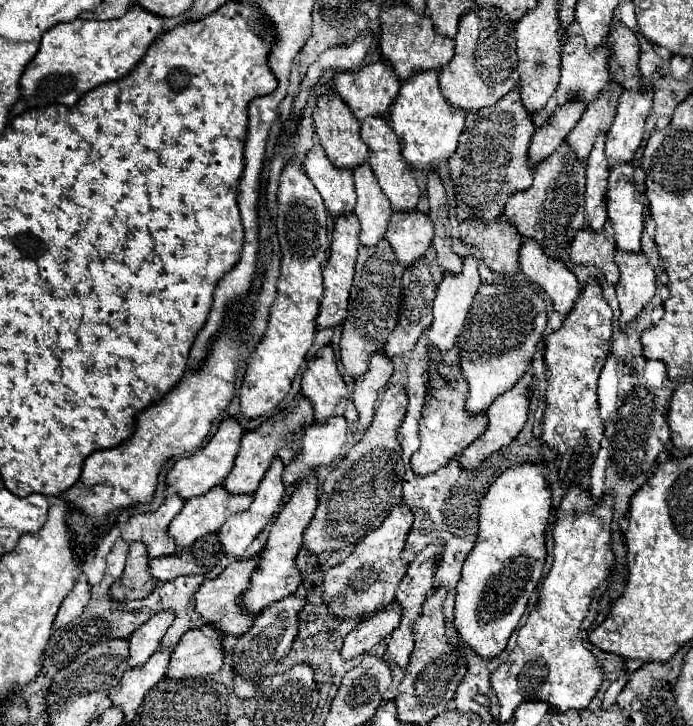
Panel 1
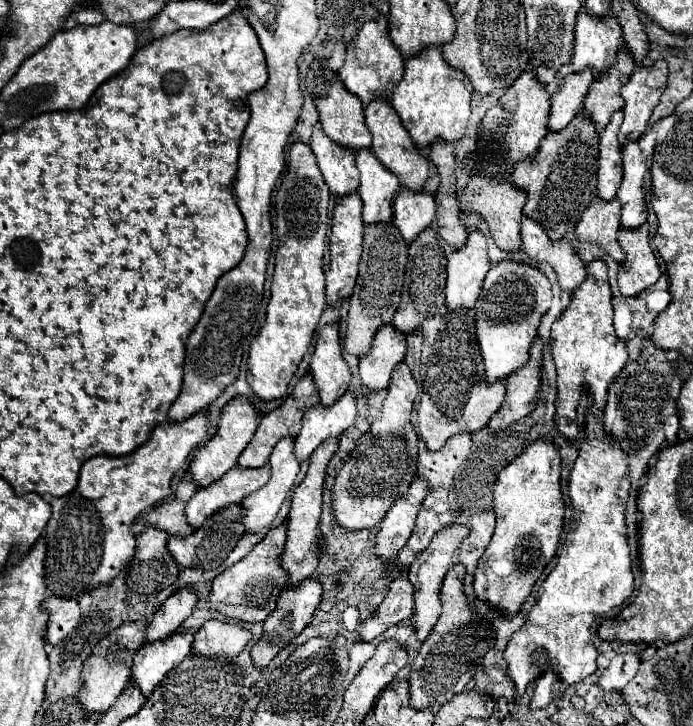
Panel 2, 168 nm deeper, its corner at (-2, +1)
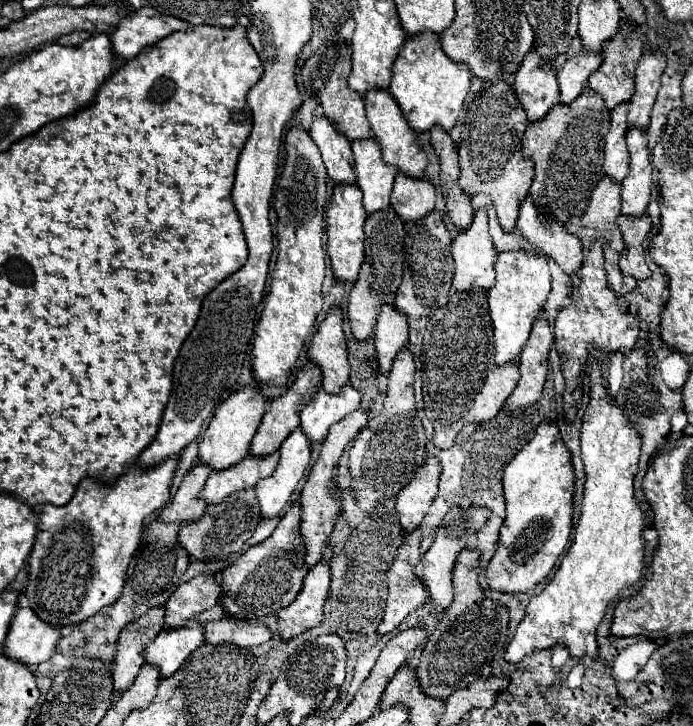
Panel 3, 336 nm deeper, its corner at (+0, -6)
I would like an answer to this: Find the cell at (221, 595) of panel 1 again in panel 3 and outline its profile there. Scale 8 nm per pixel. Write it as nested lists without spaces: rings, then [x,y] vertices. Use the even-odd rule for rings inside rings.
[[[295,502],[279,520],[275,532],[267,540],[259,542],[257,546],[251,546],[229,568],[221,572],[219,584],[225,586],[221,592],[221,606],[227,616],[237,620],[255,620],[269,614],[277,614],[281,608],[289,606],[295,600],[309,570],[301,558],[299,514],[301,506],[299,502]]]

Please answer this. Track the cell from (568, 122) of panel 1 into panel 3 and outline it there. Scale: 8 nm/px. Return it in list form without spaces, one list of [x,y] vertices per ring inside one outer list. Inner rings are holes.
[[[581,50],[575,58],[569,58],[561,72],[557,72],[561,104],[571,104],[583,90],[587,78],[601,66],[601,54],[585,54]]]

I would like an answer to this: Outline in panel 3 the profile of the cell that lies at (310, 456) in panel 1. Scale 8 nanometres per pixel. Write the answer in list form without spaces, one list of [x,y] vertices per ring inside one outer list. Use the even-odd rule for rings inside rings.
[[[347,384],[341,394],[327,394],[319,390],[311,404],[307,404],[301,412],[301,428],[309,442],[323,442],[329,428],[343,420],[347,414],[359,408],[361,396],[359,392]]]

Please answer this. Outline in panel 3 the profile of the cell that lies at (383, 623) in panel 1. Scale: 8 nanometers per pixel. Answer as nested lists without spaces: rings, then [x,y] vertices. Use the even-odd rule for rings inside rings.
[[[405,544],[401,546],[401,550],[397,552],[397,560],[393,562],[391,570],[387,572],[387,588],[389,588],[389,596],[385,602],[385,614],[383,620],[379,622],[377,632],[379,634],[389,634],[393,632],[415,608],[419,608],[421,604],[427,602],[427,594],[425,594],[425,586],[421,586],[421,580],[415,578],[415,564],[417,562],[409,562],[407,560],[407,552],[405,552]]]

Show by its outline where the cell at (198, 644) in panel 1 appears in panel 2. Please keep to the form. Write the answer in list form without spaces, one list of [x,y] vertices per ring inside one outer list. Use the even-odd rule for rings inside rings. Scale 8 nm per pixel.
[[[207,621],[195,635],[191,653],[201,655],[239,655],[247,643],[251,641],[251,633],[241,629],[239,625],[229,625],[221,621]]]

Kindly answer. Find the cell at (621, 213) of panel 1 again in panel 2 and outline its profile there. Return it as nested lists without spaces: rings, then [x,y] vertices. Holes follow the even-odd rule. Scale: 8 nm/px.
[[[627,143],[623,147],[623,181],[617,193],[617,199],[623,205],[621,225],[639,227],[647,221],[647,203],[645,203],[645,179],[647,179],[647,157],[643,155],[639,143]]]

